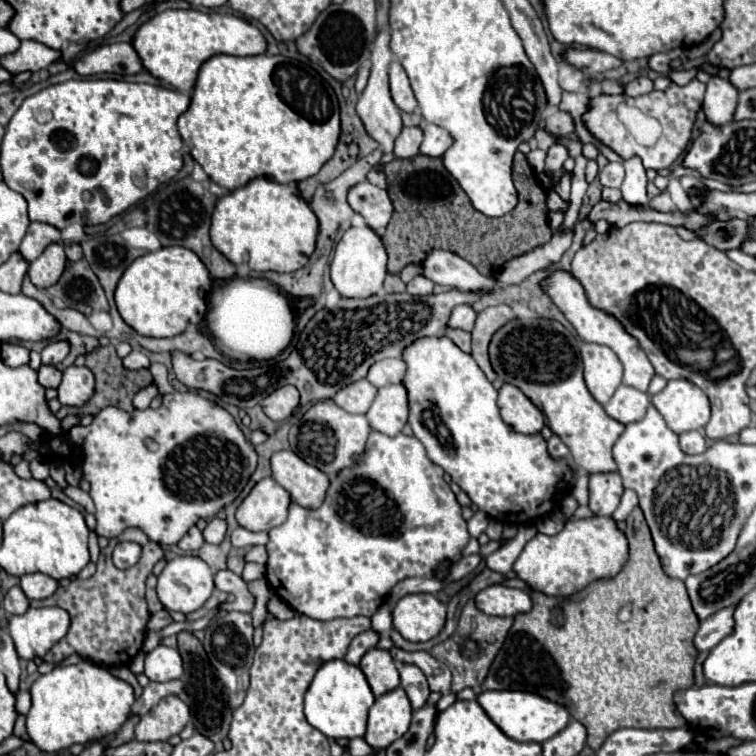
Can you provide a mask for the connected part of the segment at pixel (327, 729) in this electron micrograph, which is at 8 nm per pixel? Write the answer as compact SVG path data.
M328 661L324 663L310 689L306 691L306 701L304 701L304 713L306 719L312 727L322 731L330 739L354 739L354 737L364 737L366 733L366 719L368 719L368 709L374 703L374 693L370 691L370 685L360 671L360 667L350 665L346 661Z

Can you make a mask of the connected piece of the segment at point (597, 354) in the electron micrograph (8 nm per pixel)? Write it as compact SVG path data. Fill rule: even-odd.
M584 343L580 351L586 387L600 405L606 405L622 383L622 363L618 363L614 351L596 343Z

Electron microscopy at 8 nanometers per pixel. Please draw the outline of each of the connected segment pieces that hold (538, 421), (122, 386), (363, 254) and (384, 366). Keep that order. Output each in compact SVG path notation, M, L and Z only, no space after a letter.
M504 383L498 391L498 409L506 425L510 425L516 433L536 435L544 427L544 415L534 403L514 385Z
M112 345L96 347L92 353L80 355L80 357L74 361L74 365L84 365L84 367L88 367L88 369L94 373L94 377L96 377L96 393L94 393L94 397L92 397L86 405L82 405L82 407L72 407L72 409L62 407L62 409L56 413L58 419L64 419L66 415L78 415L78 417L92 415L92 417L94 417L94 415L98 415L98 411L102 411L104 407L110 407L110 405L114 405L114 407L118 407L118 409L124 409L124 411L132 411L132 409L134 409L134 407L132 407L134 395L136 395L140 389L152 385L152 375L150 375L150 371L128 371L128 369L124 369L124 365L122 365L122 361L120 361L120 357L116 355L116 351L114 351Z
M352 227L342 235L342 239L334 249L330 277L342 297L370 297L382 289L386 277L386 249L374 229Z
M382 359L370 367L366 379L374 387L384 387L384 385L400 383L404 373L406 373L406 363L402 359Z

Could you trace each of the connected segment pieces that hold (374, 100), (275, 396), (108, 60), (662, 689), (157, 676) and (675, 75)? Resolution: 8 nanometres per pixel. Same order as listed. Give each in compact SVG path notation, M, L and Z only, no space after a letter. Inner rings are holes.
M380 31L376 35L374 47L372 47L372 67L370 67L370 77L368 77L368 85L362 91L360 99L356 105L358 117L362 119L366 131L370 137L374 137L382 147L384 153L390 153L394 149L394 139L398 137L398 133L402 131L402 119L400 119L400 109L396 107L396 103L390 97L390 87L388 87L388 67L392 61L392 51L390 51L390 31Z
M284 385L280 387L278 391L270 393L264 401L262 401L262 409L264 413L274 419L274 421L284 421L292 415L292 411L298 407L298 401L300 401L300 395L298 395L298 389L296 387L290 387L290 385Z
M112 43L102 45L92 53L80 57L74 63L74 71L78 75L100 75L100 73L136 75L138 71L142 71L142 63L130 43Z
M640 507L630 513L628 523L632 523L632 527L626 529L630 545L626 567L614 579L598 579L590 583L590 587L578 591L578 595L570 595L566 599L542 595L540 591L528 591L532 597L532 609L514 617L514 625L492 663L486 681L482 683L484 691L530 691L564 705L570 711L570 717L588 729L588 745L594 751L610 733L622 727L684 727L686 721L678 713L672 695L678 689L694 685L694 659L698 651L694 649L692 639L700 621L692 611L684 581L672 579L662 571ZM626 607L630 609L630 621L620 621L618 613Z
M160 643L154 651L150 651L146 655L144 675L150 681L166 683L166 681L180 679L182 673L184 673L184 669L182 669L182 657L180 657L178 649L172 649L172 647L166 647Z
M696 67L696 69L688 69L688 71L670 71L668 77L670 77L674 83L678 83L678 85L686 85L688 81L692 81L692 79L696 77L698 71L700 71L700 67Z

